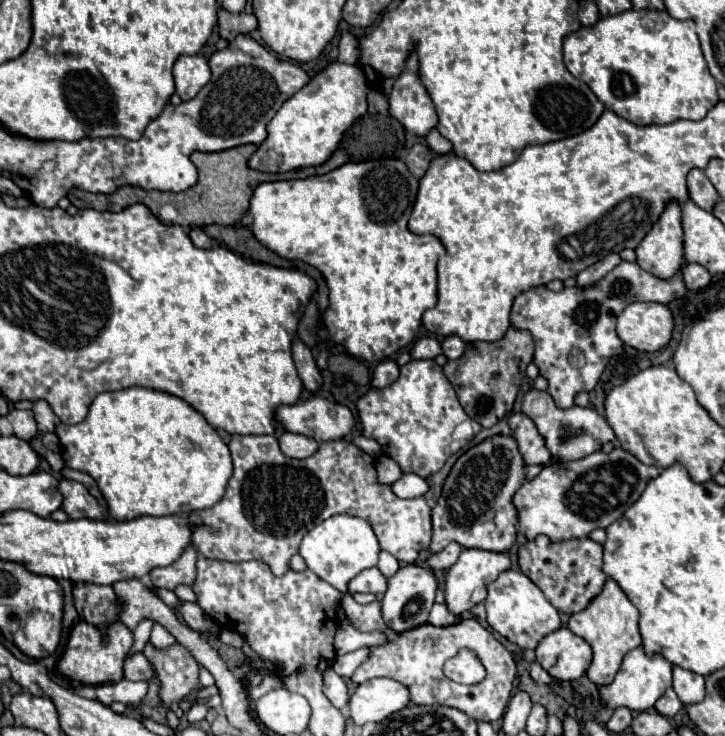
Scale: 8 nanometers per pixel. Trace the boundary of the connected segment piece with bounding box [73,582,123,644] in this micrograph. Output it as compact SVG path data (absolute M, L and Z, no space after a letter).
M77 582L73 584L73 602L79 616L103 634L103 644L105 644L107 642L105 632L109 630L111 624L119 622L119 614L123 608L115 590L111 586Z

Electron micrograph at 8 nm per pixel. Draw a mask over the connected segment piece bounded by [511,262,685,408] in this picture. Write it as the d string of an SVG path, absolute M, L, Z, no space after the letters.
M621 262L605 278L587 288L573 286L563 288L561 292L551 292L545 286L539 286L519 294L511 310L511 326L531 332L535 342L533 364L539 368L541 376L547 378L547 392L559 408L573 408L577 392L591 392L597 386L609 358L623 350L623 340L615 330L617 316L631 302L669 304L683 294L685 284L681 274L675 274L671 280L659 280L635 262Z

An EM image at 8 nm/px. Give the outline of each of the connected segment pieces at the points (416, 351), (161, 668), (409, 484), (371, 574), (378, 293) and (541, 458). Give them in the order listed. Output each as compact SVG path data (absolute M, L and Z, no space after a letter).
M429 336L417 340L415 346L413 346L413 350L411 350L411 356L413 356L415 360L435 358L435 356L439 356L439 354L441 354L441 342L439 342L437 338L429 338Z
M147 642L143 654L157 672L157 680L161 682L159 700L165 708L173 702L181 702L199 686L199 664L181 644L155 648Z
M413 472L403 474L403 478L393 482L393 492L399 498L417 498L417 496L423 496L427 492L427 482Z
M367 568L365 572L357 574L349 582L349 592L373 592L373 594L383 594L387 588L387 578L379 568Z
M381 158L381 160L365 160L361 164L343 164L341 168L335 168L323 176L313 176L313 178L305 178L305 180L265 182L265 184L259 184L251 196L249 212L253 214L253 234L257 236L257 240L287 260L303 260L303 262L315 266L317 270L321 270L321 274L327 280L327 286L329 286L329 308L323 314L323 322L329 330L329 336L337 344L343 344L349 354L353 354L369 364L377 364L387 358L393 358L401 348L413 344L417 330L421 326L423 312L437 304L437 260L445 252L445 246L433 234L415 234L407 228L409 216L411 216L411 210L413 210L413 204L417 198L417 188L419 188L419 180L407 170L407 166L401 158Z
M523 412L511 414L507 422L525 458L525 464L547 464L551 460L549 448L545 448L545 440L541 440L541 434L537 432L537 426L533 424L533 420L529 420L529 416L525 416Z

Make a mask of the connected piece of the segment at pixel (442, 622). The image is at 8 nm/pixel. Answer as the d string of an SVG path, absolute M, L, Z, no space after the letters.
M435 604L431 614L429 614L429 622L435 626L449 626L455 620L457 618L453 616L453 612L449 612L449 608L445 608L445 604Z

